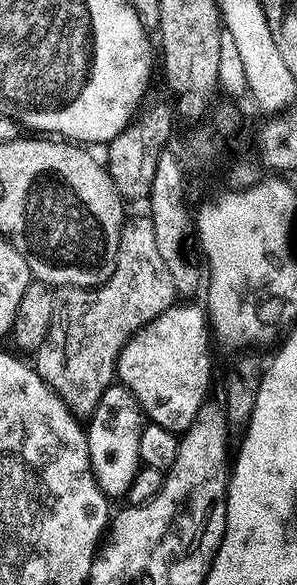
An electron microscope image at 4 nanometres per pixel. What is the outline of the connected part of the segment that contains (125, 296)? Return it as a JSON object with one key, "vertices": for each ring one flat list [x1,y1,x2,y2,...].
{"vertices":[[141,217,134,223,125,221,119,233,118,251,115,253,114,272,98,287,56,288,53,300,53,312,50,317,50,325,47,329,46,339,35,351,35,368,39,377,51,390,59,396,63,405,78,421,88,421,95,413,100,398,107,388,115,383,114,372,117,366,117,355,111,353,105,359,105,339,113,343,113,351,124,349,130,338,137,331,143,329,149,322,154,321,160,314,170,310,175,294,171,273,165,264,166,256,161,253,162,244,155,237,155,229,148,218]]}

